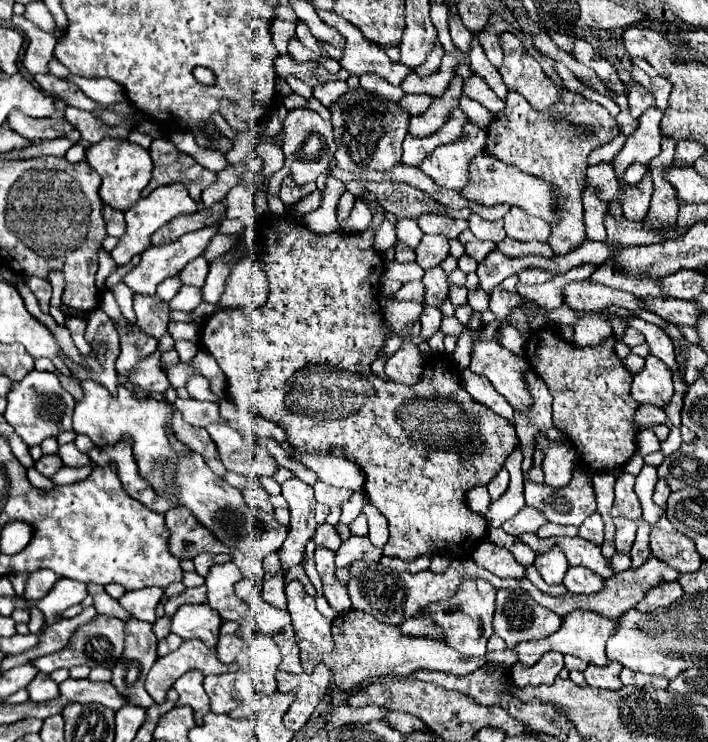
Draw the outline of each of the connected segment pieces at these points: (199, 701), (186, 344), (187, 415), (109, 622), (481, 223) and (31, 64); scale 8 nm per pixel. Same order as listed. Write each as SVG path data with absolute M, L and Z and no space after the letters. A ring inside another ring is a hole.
M191 670L191 672L183 674L173 684L173 688L179 694L179 704L191 706L193 712L195 712L197 724L201 724L203 718L205 718L205 714L211 712L209 710L209 698L207 698L207 694L203 690L203 674L197 672L197 670Z
M177 340L175 342L175 350L179 352L179 358L181 360L191 360L195 354L197 354L197 342L191 342L191 340Z
M177 400L175 408L183 414L183 420L189 422L191 426L207 426L211 422L217 422L219 416L219 408L213 402L199 402L199 400Z
M99 614L89 624L79 626L63 650L53 652L49 656L39 656L37 660L31 660L29 664L33 664L35 668L39 668L39 672L45 672L45 674L51 674L57 668L73 668L73 666L113 668L117 664L117 660L121 658L123 650L125 650L125 622Z
M471 214L471 216L469 216L469 230L473 230L473 234L475 234L479 240L491 240L491 242L495 242L495 244L499 244L499 242L505 238L503 220L489 222L489 220L483 220L483 218L477 216L477 214Z
M13 16L11 22L27 38L27 48L21 58L22 66L31 74L49 74L49 62L57 43L55 36L43 32L23 16ZM29 42L33 45L29 45Z

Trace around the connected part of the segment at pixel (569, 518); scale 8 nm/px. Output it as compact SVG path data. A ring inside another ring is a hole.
M575 470L565 488L549 488L547 484L525 482L527 506L539 510L553 524L579 526L595 512L595 494L591 478L585 470Z

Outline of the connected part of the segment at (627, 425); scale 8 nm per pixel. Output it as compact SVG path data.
M539 330L531 332L527 342L527 360L533 368L533 372L545 380L547 388L551 388L553 396L553 424L567 434L573 448L577 450L579 458L593 468L593 472L603 470L617 470L621 468L633 454L635 454L635 434L637 424L633 422L633 412L639 406L631 396L631 378L633 374L623 366L623 362L617 358L613 350L615 338L601 342L599 346L589 348L575 348L567 340L561 340L553 330Z

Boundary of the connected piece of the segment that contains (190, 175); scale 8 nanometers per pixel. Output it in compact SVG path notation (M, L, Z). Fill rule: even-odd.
M153 140L149 152L153 158L153 178L145 186L143 196L149 196L159 186L181 182L199 204L201 192L217 178L215 172L197 164L189 154L179 152L169 140Z

